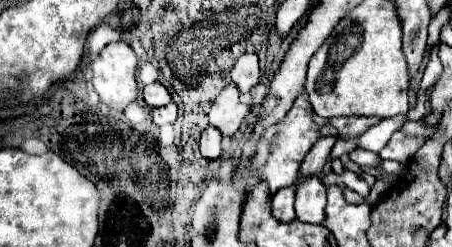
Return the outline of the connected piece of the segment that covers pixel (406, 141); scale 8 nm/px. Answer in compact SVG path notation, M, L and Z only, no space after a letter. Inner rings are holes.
M395 131L393 137L389 139L389 143L385 145L385 149L379 151L381 159L393 159L399 163L409 163L411 157L417 153L417 149L425 143L423 137L409 137L403 135L401 131Z

